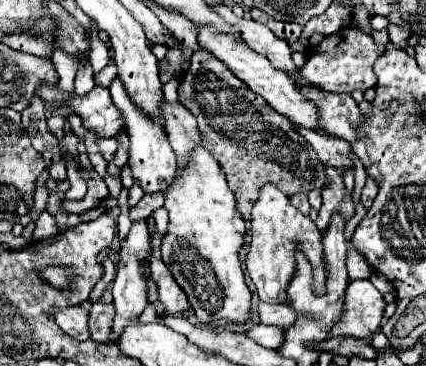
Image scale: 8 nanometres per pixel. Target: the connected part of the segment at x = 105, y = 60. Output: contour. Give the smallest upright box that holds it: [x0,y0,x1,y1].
[88,22,110,73]

